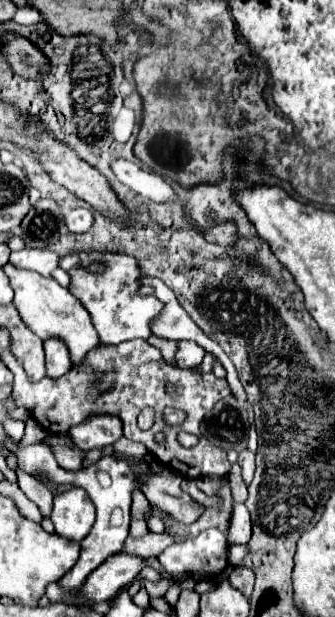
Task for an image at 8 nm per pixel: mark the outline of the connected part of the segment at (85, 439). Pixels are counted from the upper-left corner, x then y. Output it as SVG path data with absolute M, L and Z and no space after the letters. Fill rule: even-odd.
M92 416L90 420L84 420L84 424L70 428L68 434L74 446L84 452L112 446L118 438L122 438L122 420L118 420L118 416Z

